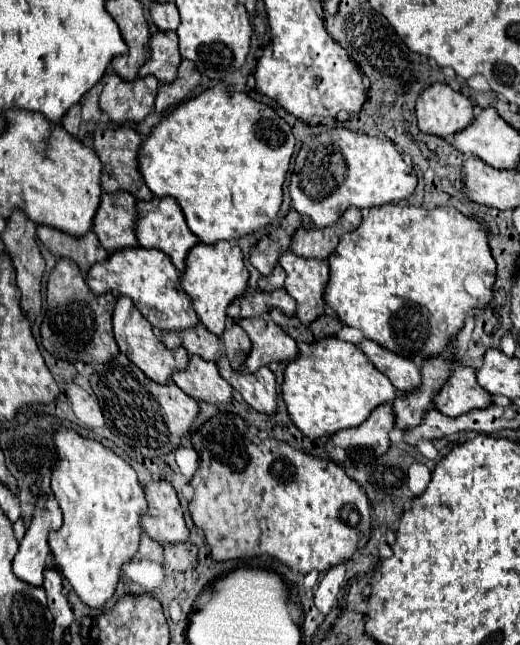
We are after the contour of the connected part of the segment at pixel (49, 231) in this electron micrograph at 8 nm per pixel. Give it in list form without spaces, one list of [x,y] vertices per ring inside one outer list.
[[[37,225],[37,235],[41,243],[57,257],[69,257],[71,261],[77,263],[77,267],[85,273],[93,263],[105,261],[107,251],[101,247],[99,239],[95,237],[93,231],[87,231],[83,237],[73,237],[69,233],[63,233],[53,227]]]

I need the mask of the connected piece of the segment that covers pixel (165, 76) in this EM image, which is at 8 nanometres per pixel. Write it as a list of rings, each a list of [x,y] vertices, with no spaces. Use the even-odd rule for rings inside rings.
[[[159,31],[149,39],[151,57],[139,69],[139,75],[155,75],[161,83],[169,83],[177,75],[177,67],[181,63],[179,45],[175,31]]]

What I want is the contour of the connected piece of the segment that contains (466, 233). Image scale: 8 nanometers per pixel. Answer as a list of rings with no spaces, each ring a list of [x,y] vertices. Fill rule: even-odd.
[[[379,205],[371,209],[355,231],[341,235],[337,249],[327,261],[329,281],[323,299],[337,313],[339,321],[415,363],[447,349],[449,339],[461,331],[469,311],[487,307],[493,297],[491,287],[497,267],[487,243],[487,231],[475,219],[467,219],[453,207],[425,209],[411,205]]]

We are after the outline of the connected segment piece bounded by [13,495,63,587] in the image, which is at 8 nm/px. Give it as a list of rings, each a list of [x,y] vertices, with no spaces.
[[[43,495],[35,501],[35,511],[25,537],[19,543],[19,553],[13,557],[13,573],[31,585],[43,585],[43,571],[49,559],[47,535],[63,525],[61,509],[53,495]]]

